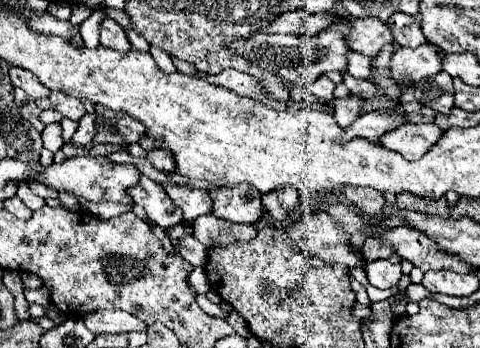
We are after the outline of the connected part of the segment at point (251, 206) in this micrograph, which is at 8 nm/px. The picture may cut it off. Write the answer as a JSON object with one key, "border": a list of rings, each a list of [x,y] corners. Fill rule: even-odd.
{"border":[[[238,184],[236,192],[230,192],[230,186],[218,186],[208,190],[214,206],[214,214],[228,222],[238,224],[254,224],[262,216],[262,202],[260,192],[252,186]]]}

